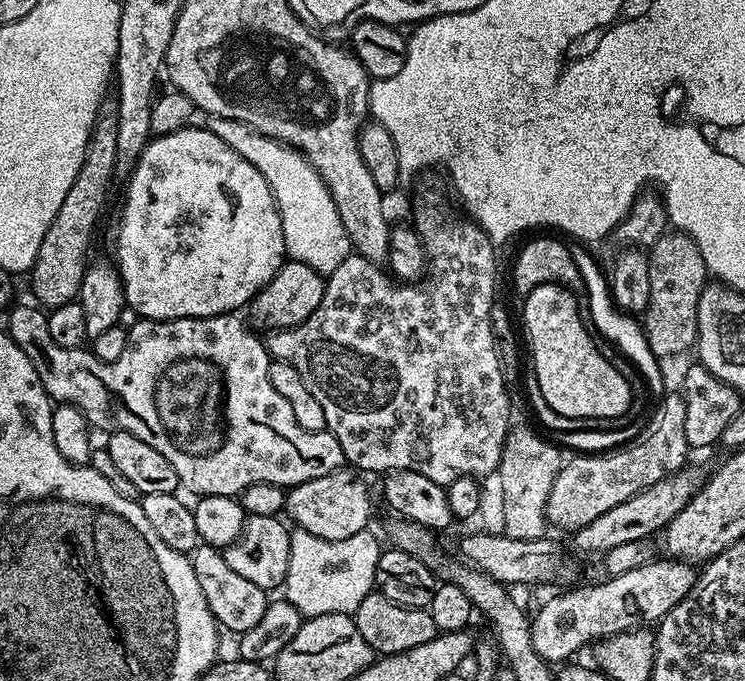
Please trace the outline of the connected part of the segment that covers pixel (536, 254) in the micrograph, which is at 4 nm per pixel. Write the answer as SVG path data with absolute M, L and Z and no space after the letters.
M540 236L537 240L530 241L517 254L516 261L512 264L512 288L517 292L517 297L528 296L530 290L534 290L534 286L542 286L543 284L563 284L564 287L572 291L573 296L576 298L578 314L582 318L582 326L586 326L586 330L592 333L594 346L598 346L600 353L616 367L618 374L622 374L627 378L629 384L633 386L639 385L642 380L639 368L615 344L609 342L603 334L596 331L594 318L590 314L590 298L586 294L582 274L578 274L578 266L572 257L571 247L567 243L564 245L562 241L555 240L552 236Z

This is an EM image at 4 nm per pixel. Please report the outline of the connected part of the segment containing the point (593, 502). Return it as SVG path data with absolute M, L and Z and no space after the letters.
M679 391L670 392L649 418L648 425L629 444L612 448L609 452L588 454L592 456L576 456L563 465L546 498L545 514L552 528L575 530L586 526L586 522L594 522L598 514L606 514L606 510L634 498L634 494L654 486L654 482L666 479L687 465L684 463L690 449L686 442L686 402Z

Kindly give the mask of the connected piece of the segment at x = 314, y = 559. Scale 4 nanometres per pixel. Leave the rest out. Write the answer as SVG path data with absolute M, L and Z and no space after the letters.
M296 528L290 538L290 566L282 585L283 599L289 600L304 618L322 614L352 616L358 606L362 606L362 598L376 588L376 567L381 551L382 545L372 530L350 534L350 538L327 540Z

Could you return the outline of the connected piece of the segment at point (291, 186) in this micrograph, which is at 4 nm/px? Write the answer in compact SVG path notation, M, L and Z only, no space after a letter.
M197 107L192 115L191 127L205 128L210 130L210 134L218 134L226 146L242 154L242 158L259 170L262 178L266 178L282 218L282 238L287 259L306 262L306 266L312 266L325 278L342 266L350 254L350 245L342 218L338 218L338 206L334 206L334 198L320 175L312 169L311 162L297 148L280 144L261 132L253 132L242 122L222 118Z

